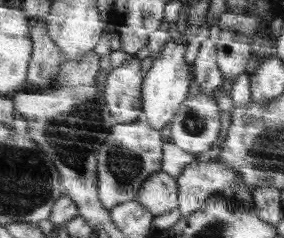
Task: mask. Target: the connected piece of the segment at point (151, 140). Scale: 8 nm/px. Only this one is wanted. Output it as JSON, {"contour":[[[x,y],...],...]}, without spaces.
{"contour":[[[143,118],[133,122],[120,123],[112,129],[109,141],[105,141],[100,151],[100,199],[104,209],[111,210],[116,205],[139,197],[139,187],[144,185],[149,177],[161,172],[163,159],[163,141],[156,129],[153,129]]]}

